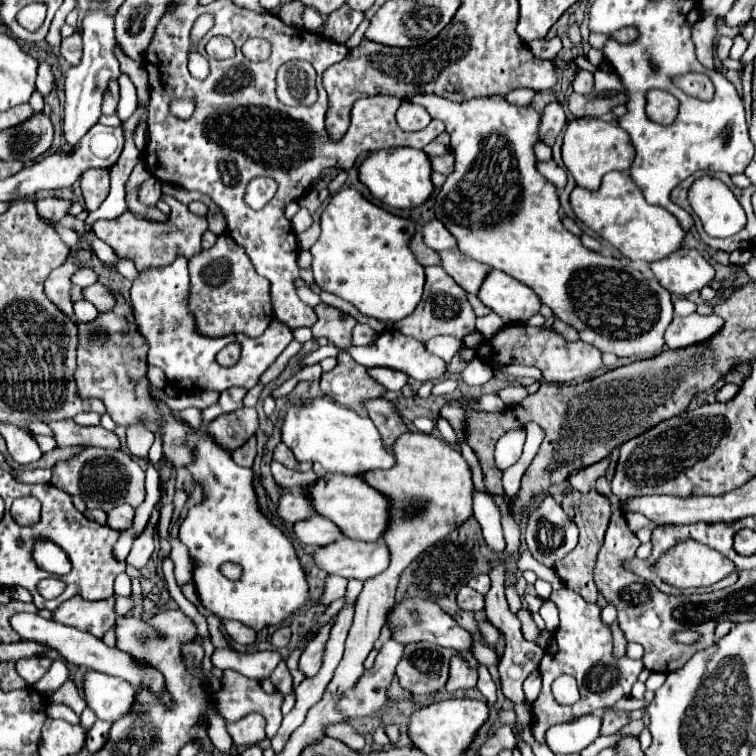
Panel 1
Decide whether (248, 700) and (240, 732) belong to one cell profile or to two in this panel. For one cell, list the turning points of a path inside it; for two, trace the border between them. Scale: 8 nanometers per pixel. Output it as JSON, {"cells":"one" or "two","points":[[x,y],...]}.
{"cells":"two","points":[[226,721],[236,722],[243,718],[243,716],[247,716],[247,714],[262,714],[266,720],[267,738]]}

